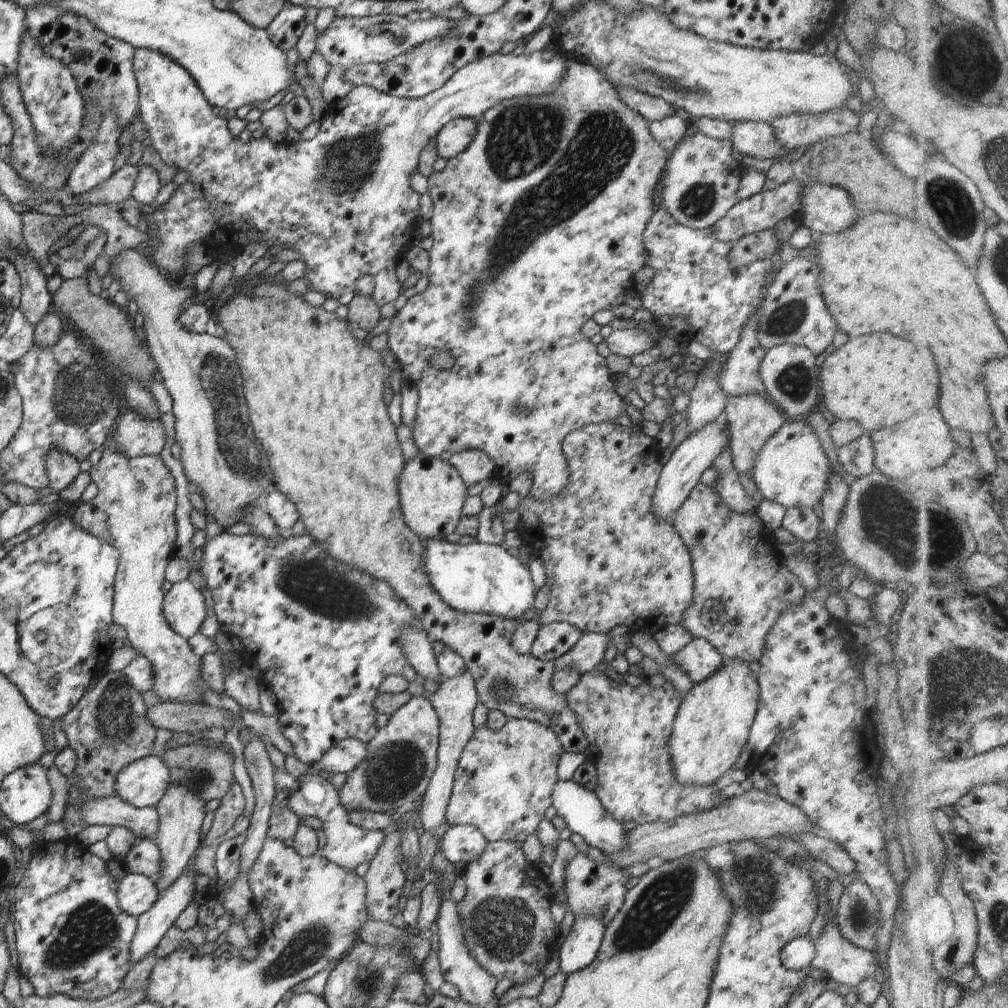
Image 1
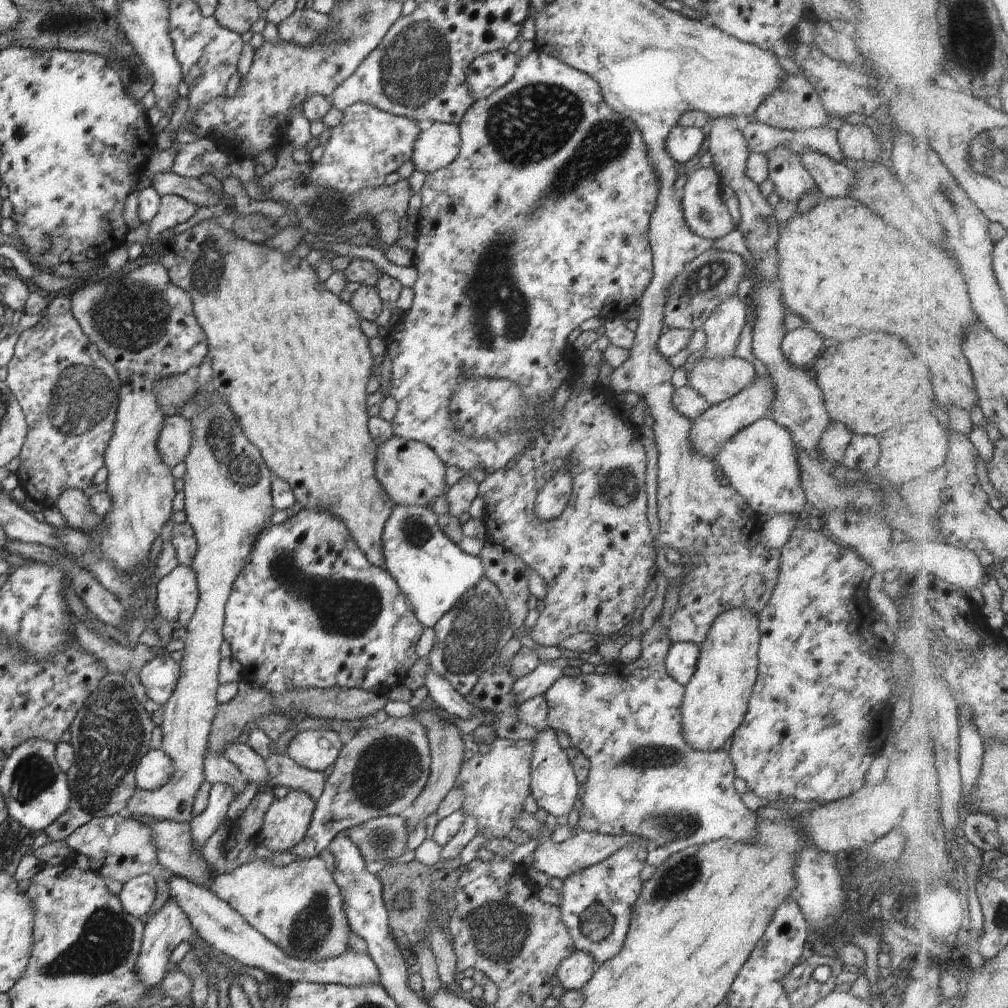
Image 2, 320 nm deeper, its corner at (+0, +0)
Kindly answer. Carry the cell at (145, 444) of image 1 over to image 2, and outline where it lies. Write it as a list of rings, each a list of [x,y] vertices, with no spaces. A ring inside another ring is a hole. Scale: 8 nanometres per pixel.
[[[180,415],[165,416],[164,426],[156,442],[160,458],[170,469],[186,459],[192,443],[190,420]]]

